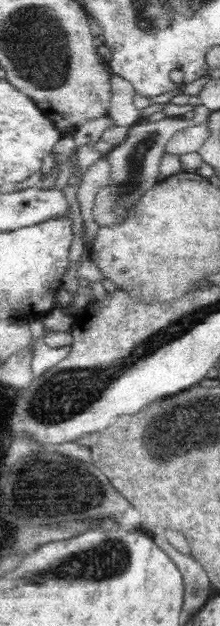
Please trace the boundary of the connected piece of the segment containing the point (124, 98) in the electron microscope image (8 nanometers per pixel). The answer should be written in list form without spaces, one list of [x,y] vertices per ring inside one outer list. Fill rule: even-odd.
[[[112,75],[110,79],[109,117],[118,125],[130,127],[142,121],[140,111],[134,106],[134,85],[121,75]]]

